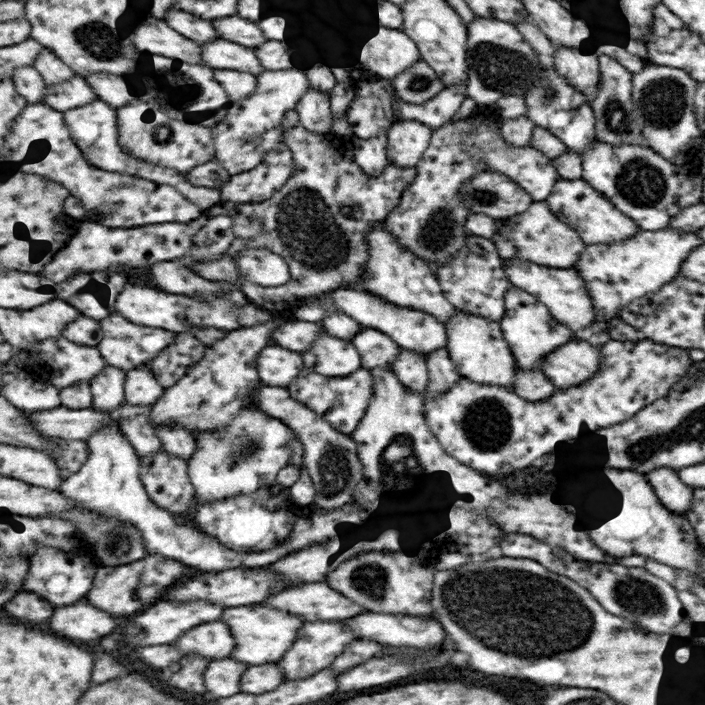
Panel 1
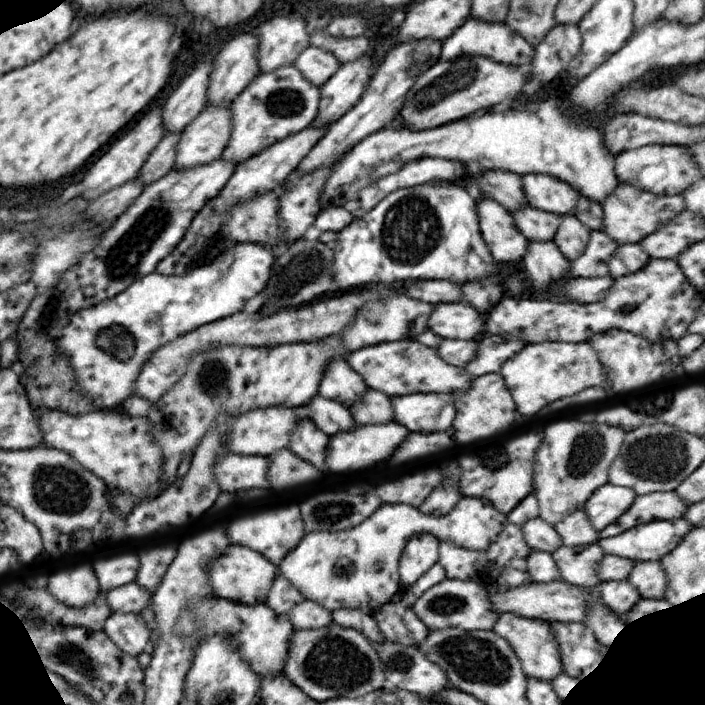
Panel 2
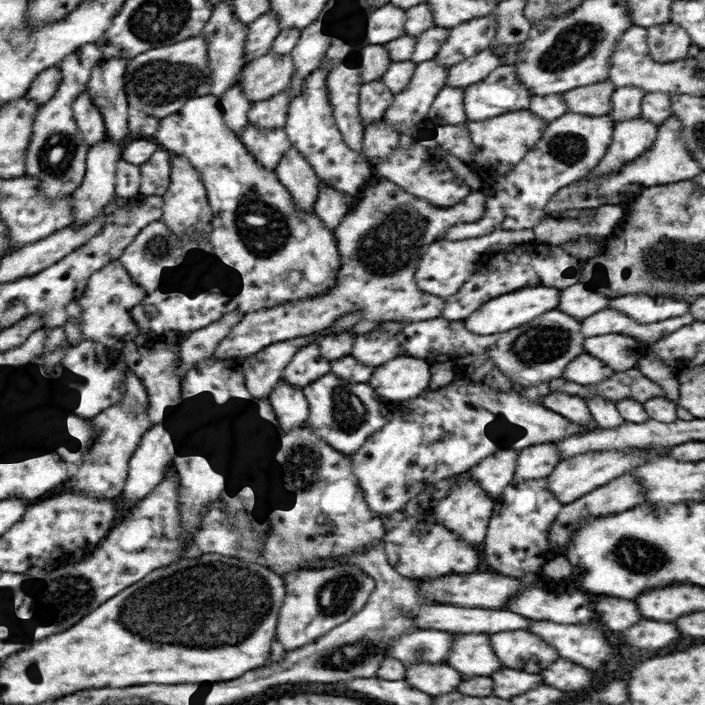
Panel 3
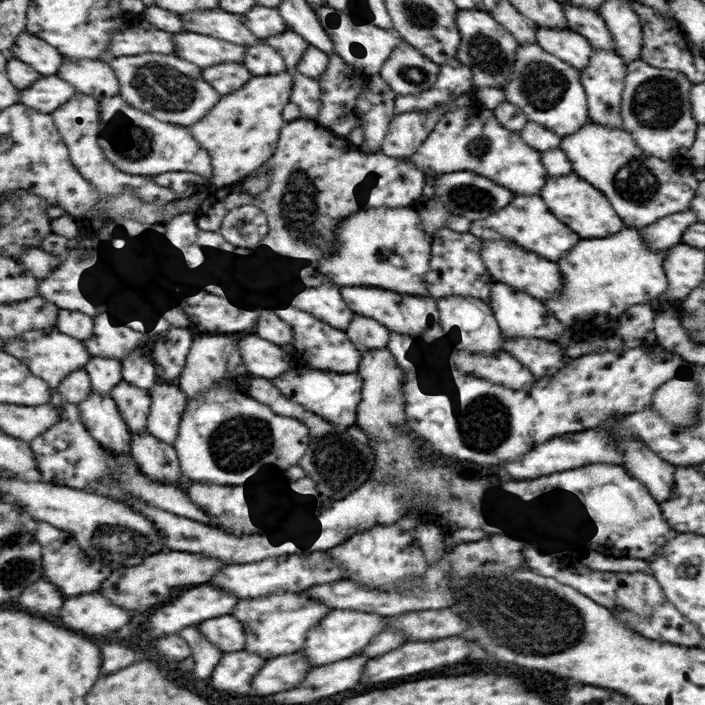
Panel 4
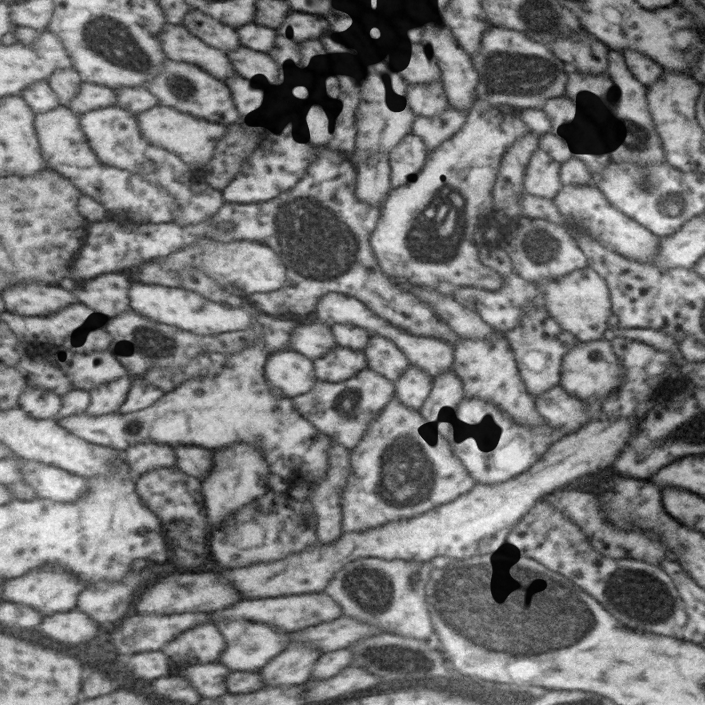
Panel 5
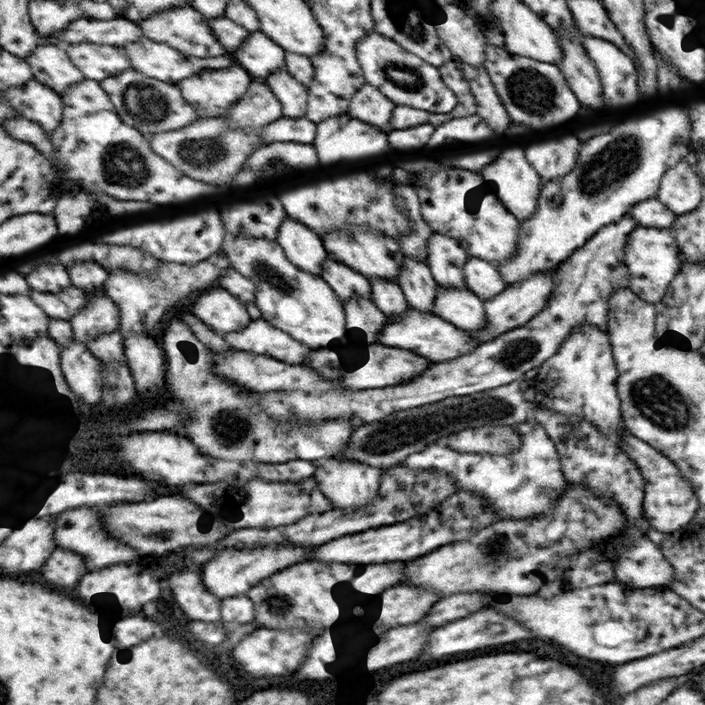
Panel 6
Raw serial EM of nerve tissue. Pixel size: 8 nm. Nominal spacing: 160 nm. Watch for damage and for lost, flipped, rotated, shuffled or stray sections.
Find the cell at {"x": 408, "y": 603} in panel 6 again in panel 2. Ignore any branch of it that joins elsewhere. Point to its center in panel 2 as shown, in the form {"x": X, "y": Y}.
{"x": 204, "y": 137}

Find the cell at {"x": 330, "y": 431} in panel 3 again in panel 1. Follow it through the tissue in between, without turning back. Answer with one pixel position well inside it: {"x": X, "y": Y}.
{"x": 342, "y": 400}

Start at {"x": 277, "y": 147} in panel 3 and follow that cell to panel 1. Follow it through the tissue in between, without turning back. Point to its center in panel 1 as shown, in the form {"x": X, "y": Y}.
{"x": 436, "y": 113}

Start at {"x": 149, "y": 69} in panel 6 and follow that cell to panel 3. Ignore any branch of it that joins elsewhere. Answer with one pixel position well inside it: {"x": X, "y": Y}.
{"x": 410, "y": 106}

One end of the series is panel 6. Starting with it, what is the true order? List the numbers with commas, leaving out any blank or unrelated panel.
6, 2, 4, 1, 5, 3

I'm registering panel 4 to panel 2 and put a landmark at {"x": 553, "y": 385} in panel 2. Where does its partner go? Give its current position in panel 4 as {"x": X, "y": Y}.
{"x": 192, "y": 245}

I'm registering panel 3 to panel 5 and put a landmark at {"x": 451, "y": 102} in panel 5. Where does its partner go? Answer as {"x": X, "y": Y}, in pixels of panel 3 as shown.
{"x": 253, "y": 102}

